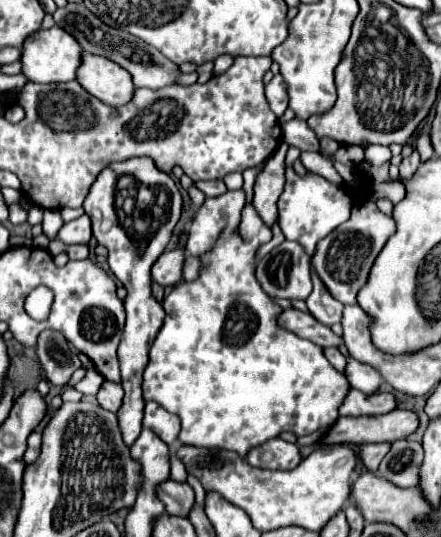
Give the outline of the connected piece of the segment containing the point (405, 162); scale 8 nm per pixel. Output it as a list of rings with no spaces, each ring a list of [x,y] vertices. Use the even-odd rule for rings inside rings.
[[[413,150],[413,154],[411,154],[409,158],[403,158],[403,160],[401,160],[401,164],[399,164],[399,174],[401,174],[403,178],[411,178],[411,176],[415,174],[415,170],[419,168],[419,164],[421,164],[419,154],[417,154],[417,150]]]

